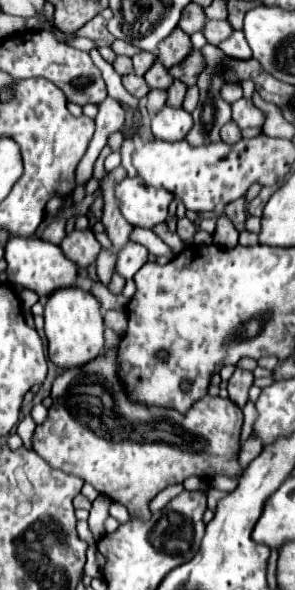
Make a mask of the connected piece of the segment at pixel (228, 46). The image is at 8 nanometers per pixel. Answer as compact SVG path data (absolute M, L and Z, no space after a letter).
M234 31L234 35L228 37L226 41L222 41L218 47L220 47L228 57L232 57L232 59L242 59L242 61L244 61L244 59L250 59L250 57L252 57L252 51L250 51L250 47L248 47L242 31Z

